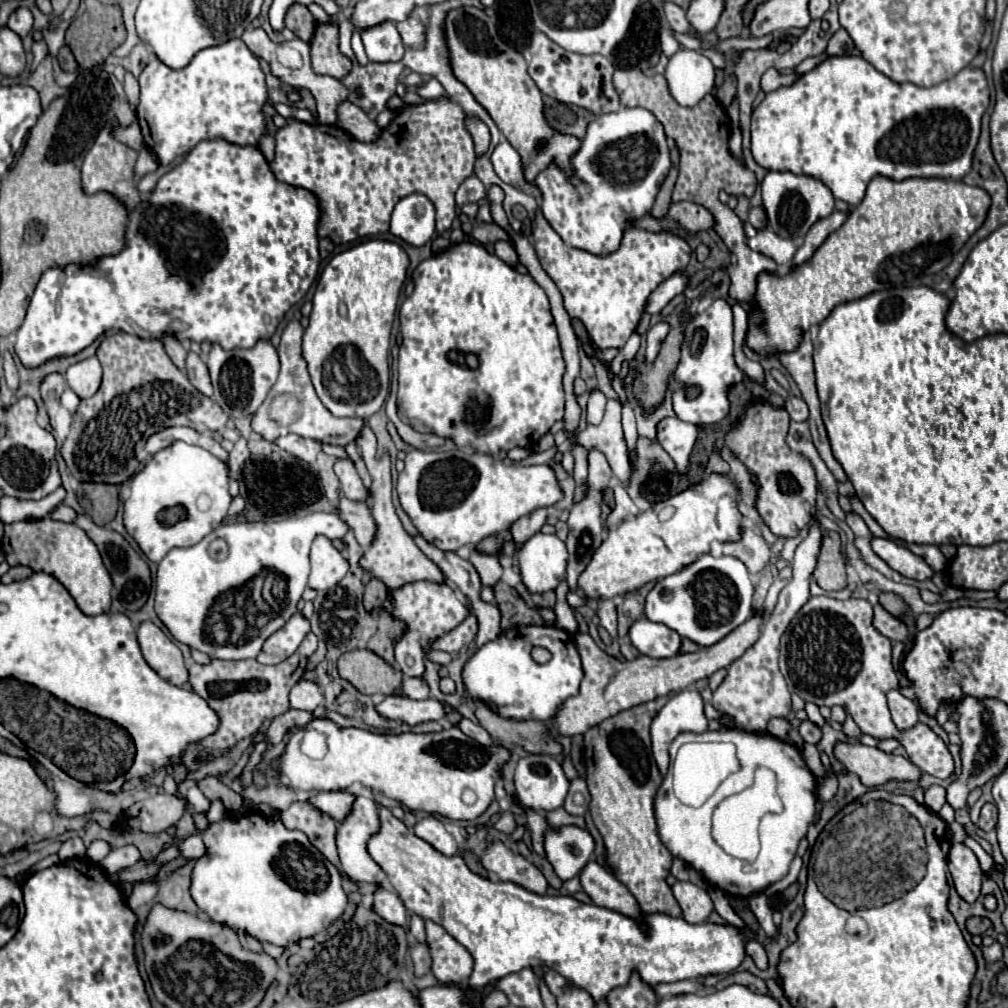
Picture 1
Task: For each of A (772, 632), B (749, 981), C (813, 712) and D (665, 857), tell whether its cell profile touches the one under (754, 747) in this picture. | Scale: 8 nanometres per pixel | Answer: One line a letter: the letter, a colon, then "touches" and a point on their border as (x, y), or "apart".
A: touches (749, 732)
B: apart
C: apart
D: touches (656, 821)

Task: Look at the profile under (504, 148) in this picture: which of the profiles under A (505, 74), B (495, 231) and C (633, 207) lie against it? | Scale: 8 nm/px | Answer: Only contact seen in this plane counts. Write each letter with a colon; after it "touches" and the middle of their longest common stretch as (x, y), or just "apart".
A: touches (520, 160)
B: apart
C: touches (537, 189)

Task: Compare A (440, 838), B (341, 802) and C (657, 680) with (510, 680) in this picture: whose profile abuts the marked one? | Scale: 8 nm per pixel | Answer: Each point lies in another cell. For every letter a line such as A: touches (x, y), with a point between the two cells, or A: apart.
A: apart
B: apart
C: touches (580, 681)

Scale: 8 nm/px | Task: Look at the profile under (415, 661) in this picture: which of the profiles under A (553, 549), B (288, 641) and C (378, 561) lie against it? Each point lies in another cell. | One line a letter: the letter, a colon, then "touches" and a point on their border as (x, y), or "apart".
A: apart
B: apart
C: touches (416, 581)

